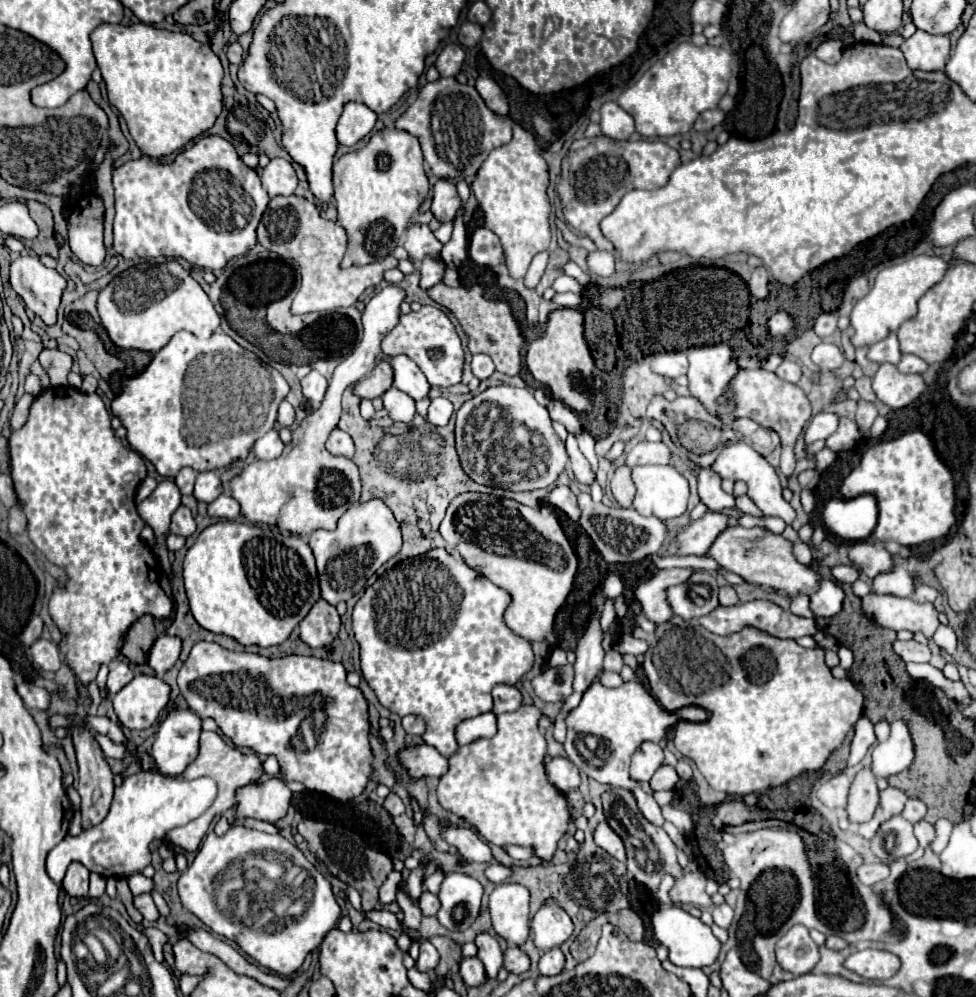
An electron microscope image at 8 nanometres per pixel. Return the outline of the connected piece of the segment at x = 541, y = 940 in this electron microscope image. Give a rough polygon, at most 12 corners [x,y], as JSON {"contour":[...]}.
{"contour":[[548,898],[532,918],[542,952],[572,934],[570,916]]}

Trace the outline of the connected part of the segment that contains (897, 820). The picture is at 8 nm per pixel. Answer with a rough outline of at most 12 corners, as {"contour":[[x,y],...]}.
{"contour":[[900,814],[872,838],[872,852],[890,862],[918,848],[912,824]]}

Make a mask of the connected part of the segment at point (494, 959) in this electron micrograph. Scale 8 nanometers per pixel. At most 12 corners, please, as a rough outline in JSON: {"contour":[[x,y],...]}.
{"contour":[[480,932],[474,944],[488,978],[502,966],[502,950],[496,938]]}

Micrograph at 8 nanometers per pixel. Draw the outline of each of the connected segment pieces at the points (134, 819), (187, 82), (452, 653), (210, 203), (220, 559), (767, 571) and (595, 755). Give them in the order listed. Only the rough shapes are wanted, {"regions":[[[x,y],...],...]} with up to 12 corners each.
{"regions":[[[124,778],[108,816],[46,856],[104,878],[150,864],[148,844],[198,818],[212,778]],[[100,24],[108,100],[152,158],[222,112],[222,64],[190,34]],[[444,548],[354,606],[366,682],[446,758],[534,664]],[[222,136],[114,168],[114,250],[220,270],[270,196]],[[216,522],[184,558],[194,620],[282,644],[320,600],[312,548]],[[728,526],[708,550],[744,582],[786,596],[820,586],[820,562],[766,528]],[[600,680],[566,718],[564,750],[588,778],[634,788],[636,748],[698,706],[668,712],[638,680]]]}

